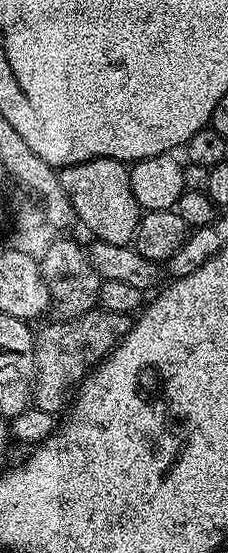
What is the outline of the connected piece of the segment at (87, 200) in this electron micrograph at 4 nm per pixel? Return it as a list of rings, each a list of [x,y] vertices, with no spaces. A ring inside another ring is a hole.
[[[94,158],[86,162],[69,164],[59,169],[62,190],[72,203],[76,212],[76,220],[84,223],[93,233],[95,239],[122,246],[131,245],[136,239],[136,228],[140,225],[142,210],[134,198],[134,190],[130,190],[129,165],[114,158]]]

